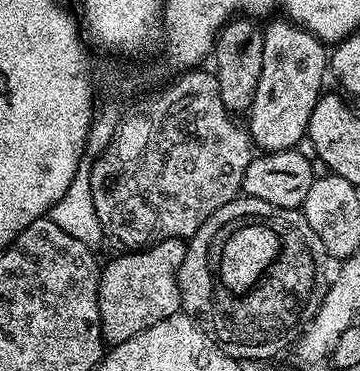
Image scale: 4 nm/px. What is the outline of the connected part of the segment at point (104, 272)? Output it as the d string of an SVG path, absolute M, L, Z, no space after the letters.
M180 238L158 241L138 251L123 251L120 257L102 266L99 275L101 331L108 346L125 343L141 331L180 312L179 268L185 259L186 244Z

